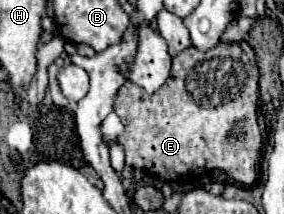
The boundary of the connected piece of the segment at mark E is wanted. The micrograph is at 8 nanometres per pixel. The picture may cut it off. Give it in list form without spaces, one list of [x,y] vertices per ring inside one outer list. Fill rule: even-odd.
[[[223,42],[207,52],[207,58],[191,58],[191,48],[183,50],[173,58],[171,76],[157,94],[147,94],[133,82],[125,82],[115,98],[113,110],[125,124],[125,134],[117,140],[125,146],[125,164],[151,172],[163,180],[179,180],[205,170],[223,170],[241,186],[253,186],[257,181],[259,161],[262,159],[263,139],[257,123],[257,103],[259,100],[259,68],[255,62],[253,48],[241,42]],[[237,118],[245,118],[245,138],[225,140]]]

